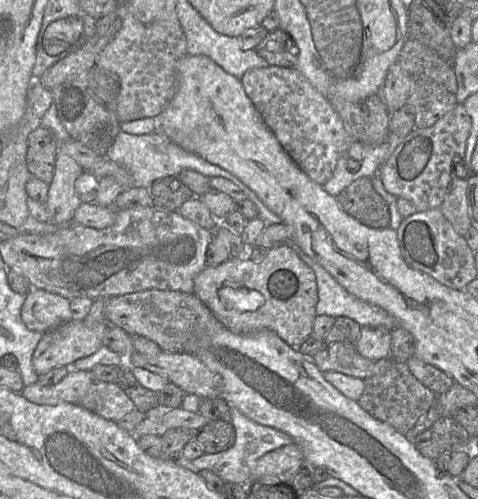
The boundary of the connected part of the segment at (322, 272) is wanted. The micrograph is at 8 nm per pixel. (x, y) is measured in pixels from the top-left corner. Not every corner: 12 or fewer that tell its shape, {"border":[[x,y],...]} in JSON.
{"border":[[294,242],[315,273],[316,315],[349,317],[362,327],[392,330],[398,320],[350,294]]}

